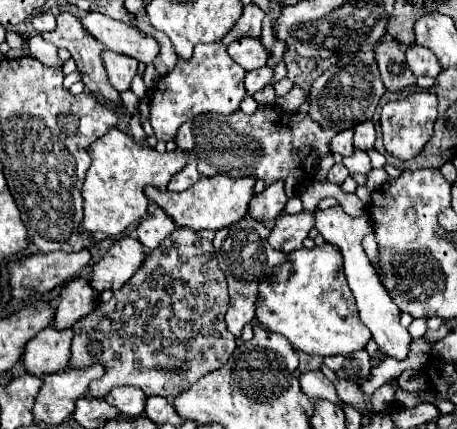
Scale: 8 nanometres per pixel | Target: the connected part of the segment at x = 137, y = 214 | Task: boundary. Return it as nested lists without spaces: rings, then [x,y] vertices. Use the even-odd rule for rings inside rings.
[[[112,128],[108,134],[90,144],[88,154],[92,158],[92,166],[86,172],[86,180],[82,186],[84,196],[84,220],[82,228],[92,234],[122,234],[130,224],[138,224],[148,212],[148,198],[144,188],[148,184],[166,188],[172,174],[182,170],[188,164],[188,152],[156,152],[150,146],[134,142],[128,134]]]

